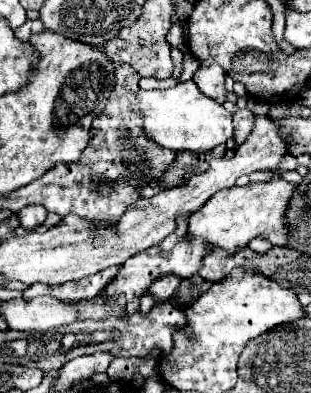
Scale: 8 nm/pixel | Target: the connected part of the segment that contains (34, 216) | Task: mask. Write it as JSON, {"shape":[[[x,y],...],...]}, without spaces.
{"shape":[[[26,206],[26,208],[22,208],[22,210],[20,210],[16,216],[20,218],[20,224],[22,224],[24,228],[34,230],[36,226],[40,226],[40,224],[44,222],[44,218],[46,218],[46,208]]]}

